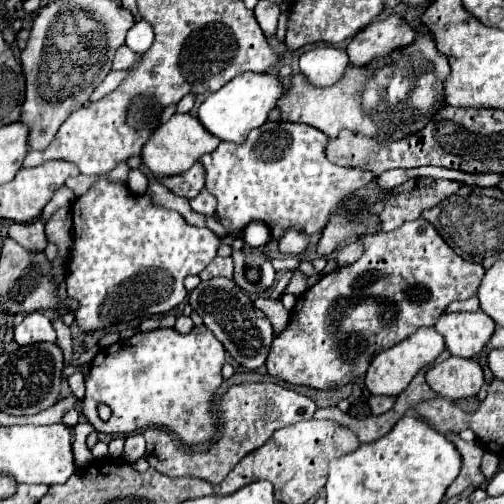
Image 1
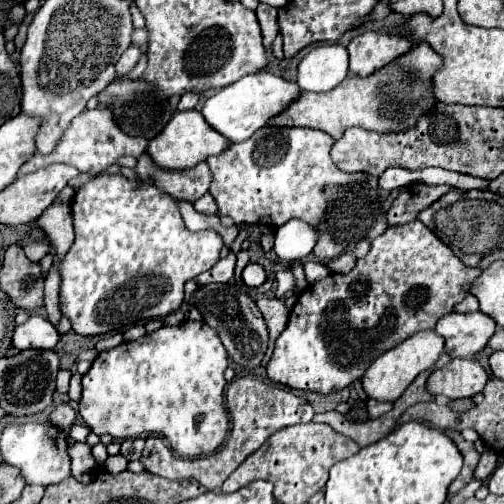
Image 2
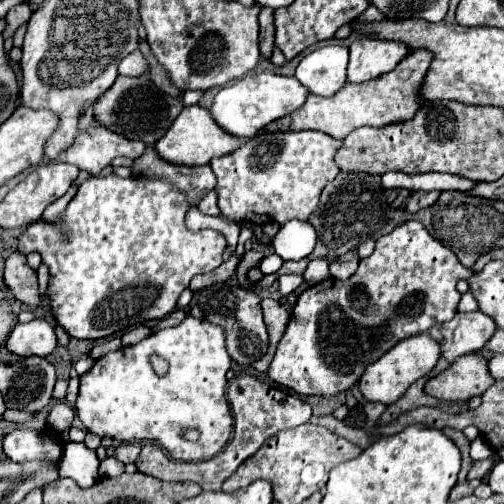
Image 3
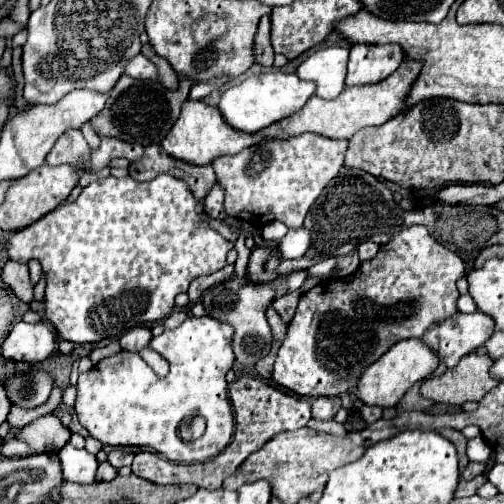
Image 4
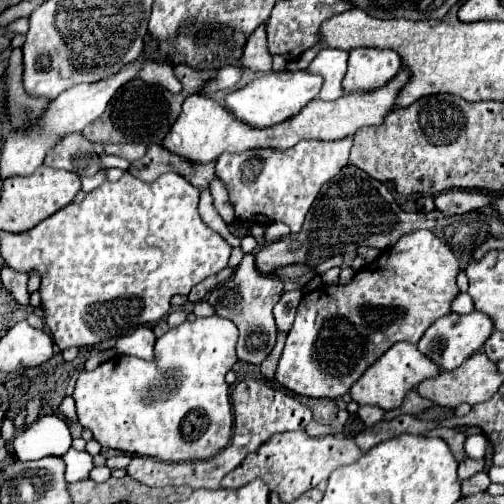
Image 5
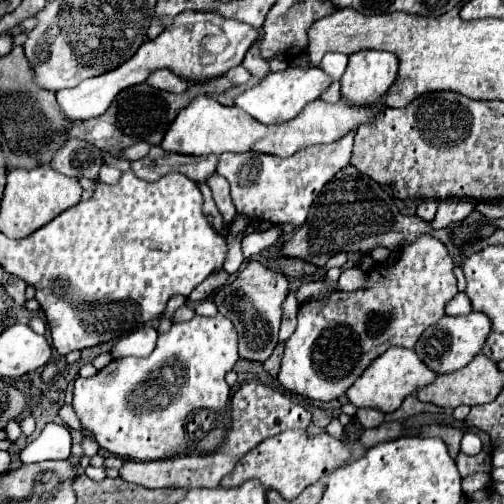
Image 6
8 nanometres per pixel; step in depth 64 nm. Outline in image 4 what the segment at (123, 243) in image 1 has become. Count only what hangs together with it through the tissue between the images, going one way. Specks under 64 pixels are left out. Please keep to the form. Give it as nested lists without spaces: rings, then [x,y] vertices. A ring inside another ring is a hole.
[[[162,174],[162,176],[158,176],[158,178],[150,180],[150,182],[136,182],[130,176],[128,178],[108,176],[104,180],[90,182],[74,202],[64,204],[62,208],[46,214],[42,220],[36,220],[28,228],[18,230],[16,234],[12,234],[10,240],[8,240],[8,256],[12,260],[20,260],[20,262],[28,262],[30,258],[38,258],[40,260],[42,270],[46,272],[46,282],[48,282],[46,284],[46,296],[44,296],[46,316],[56,326],[56,330],[58,330],[58,334],[62,338],[66,338],[70,342],[76,342],[76,344],[100,342],[102,338],[116,338],[116,336],[124,334],[126,330],[134,328],[134,326],[138,326],[142,322],[164,320],[174,310],[174,298],[180,292],[186,292],[188,286],[190,286],[190,282],[196,276],[206,276],[206,274],[212,274],[212,272],[216,272],[216,270],[220,270],[220,268],[226,266],[226,254],[232,248],[232,244],[222,234],[218,234],[216,230],[212,230],[212,228],[208,228],[208,226],[204,226],[204,224],[198,222],[196,204],[198,202],[194,200],[194,196],[188,190],[188,186],[182,180],[176,180],[174,176],[168,176],[168,174]]]

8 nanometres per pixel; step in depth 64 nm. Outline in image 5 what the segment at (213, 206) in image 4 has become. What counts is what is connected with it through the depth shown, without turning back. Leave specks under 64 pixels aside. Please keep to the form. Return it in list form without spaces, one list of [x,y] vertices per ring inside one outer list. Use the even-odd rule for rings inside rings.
[[[218,178],[212,180],[212,184],[210,184],[210,194],[212,194],[212,198],[214,198],[214,208],[216,208],[216,212],[222,216],[226,224],[232,223],[236,219],[235,213],[232,212],[232,206],[228,204],[228,192],[226,192],[224,184],[222,184]]]

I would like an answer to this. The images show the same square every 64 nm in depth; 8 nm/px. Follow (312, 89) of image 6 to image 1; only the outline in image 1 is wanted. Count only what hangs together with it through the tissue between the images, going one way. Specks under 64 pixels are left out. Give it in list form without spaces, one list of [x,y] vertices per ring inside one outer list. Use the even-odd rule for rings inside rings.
[[[244,72],[224,84],[218,92],[210,94],[198,108],[198,120],[202,126],[216,138],[224,142],[234,142],[240,144],[246,140],[248,132],[252,128],[262,126],[268,120],[268,112],[276,106],[276,100],[284,94],[282,84],[276,76],[270,74],[254,74],[254,72]]]

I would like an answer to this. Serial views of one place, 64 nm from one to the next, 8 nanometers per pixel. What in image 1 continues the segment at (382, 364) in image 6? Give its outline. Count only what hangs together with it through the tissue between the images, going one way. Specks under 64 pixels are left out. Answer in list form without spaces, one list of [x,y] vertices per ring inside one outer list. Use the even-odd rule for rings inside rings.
[[[434,326],[418,328],[412,336],[408,336],[406,340],[398,342],[396,346],[388,348],[388,350],[382,350],[370,362],[370,368],[368,368],[366,380],[364,380],[366,388],[378,396],[398,396],[410,384],[410,380],[416,376],[416,372],[420,368],[424,368],[426,364],[432,364],[444,352],[444,348],[446,348],[444,338],[436,332]]]

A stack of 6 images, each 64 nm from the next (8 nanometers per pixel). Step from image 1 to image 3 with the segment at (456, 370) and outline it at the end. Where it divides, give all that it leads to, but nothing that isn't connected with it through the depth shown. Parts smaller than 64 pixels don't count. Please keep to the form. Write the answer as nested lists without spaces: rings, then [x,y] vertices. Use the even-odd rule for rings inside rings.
[[[468,354],[454,360],[444,372],[426,382],[424,392],[438,400],[462,402],[472,396],[482,396],[482,392],[494,384],[488,372],[486,358],[478,354]]]

